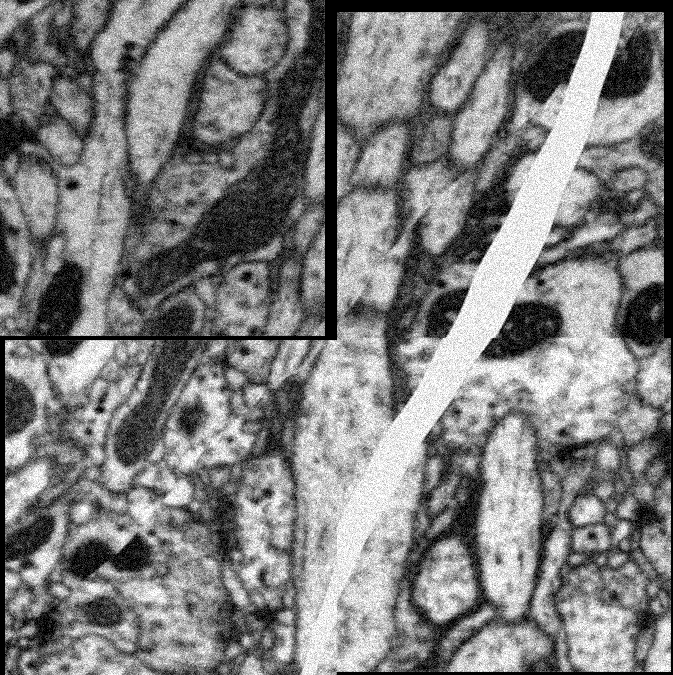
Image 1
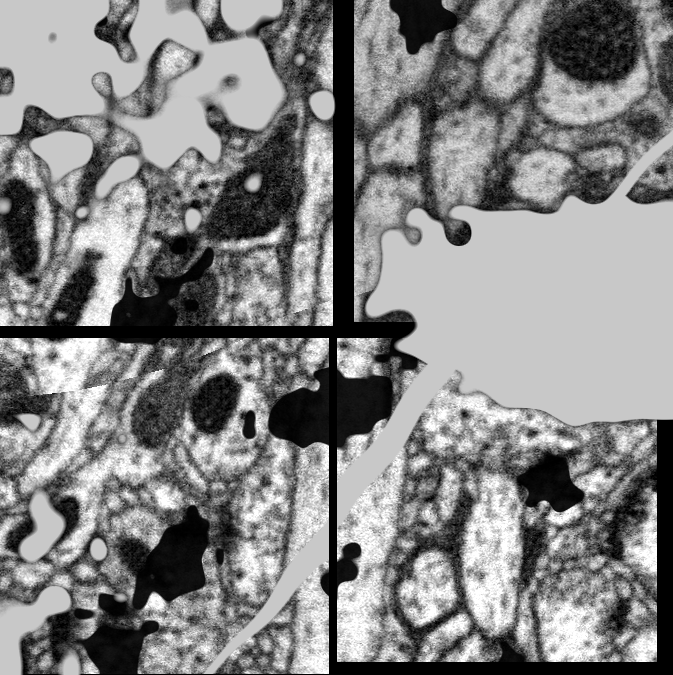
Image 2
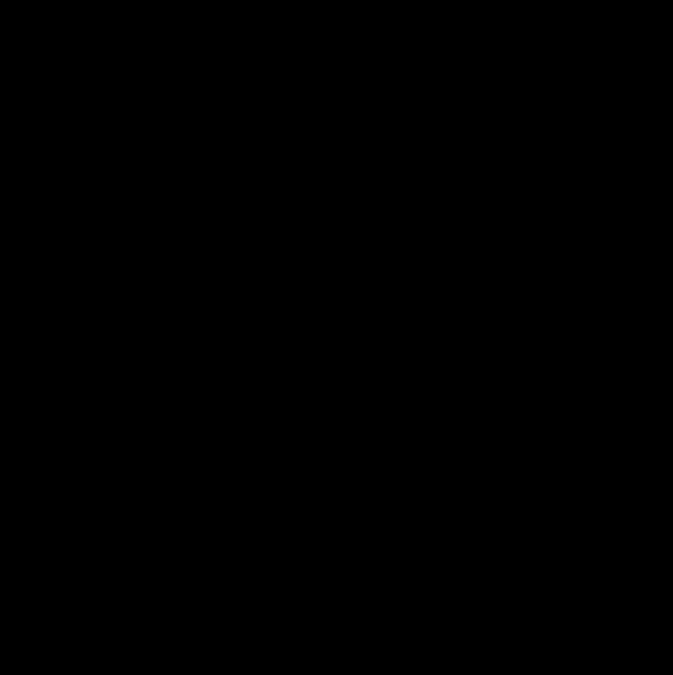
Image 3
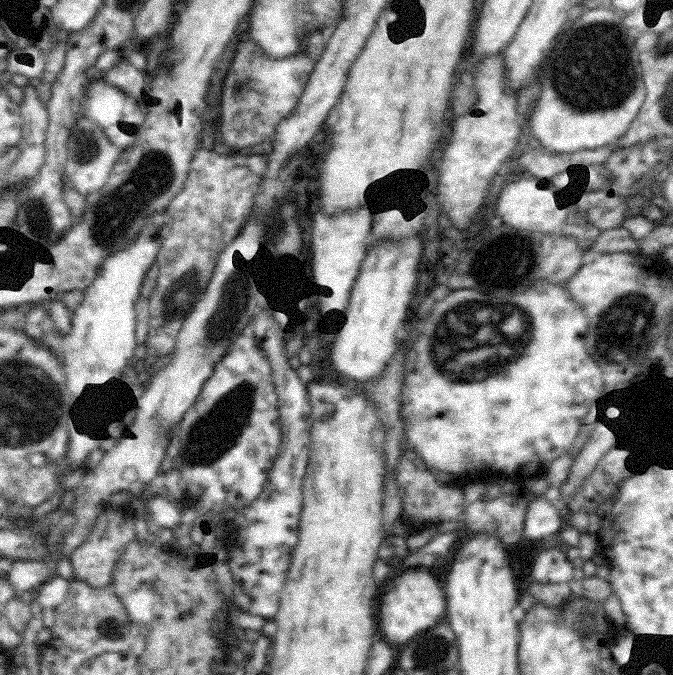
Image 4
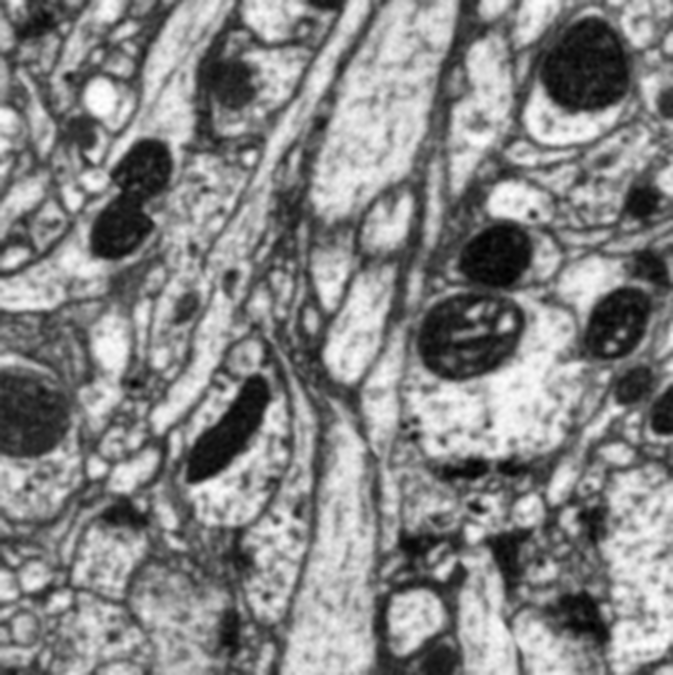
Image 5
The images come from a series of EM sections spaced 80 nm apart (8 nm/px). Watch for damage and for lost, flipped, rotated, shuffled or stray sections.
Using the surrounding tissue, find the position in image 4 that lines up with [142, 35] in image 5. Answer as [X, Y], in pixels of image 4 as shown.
[149, 43]

